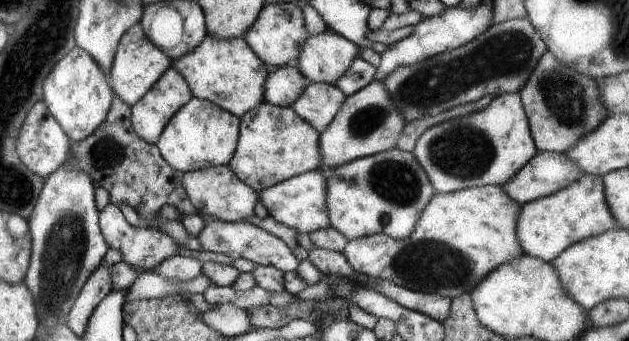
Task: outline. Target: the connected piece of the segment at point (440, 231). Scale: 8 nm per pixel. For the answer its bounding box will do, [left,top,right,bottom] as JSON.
[342,185,523,299]

